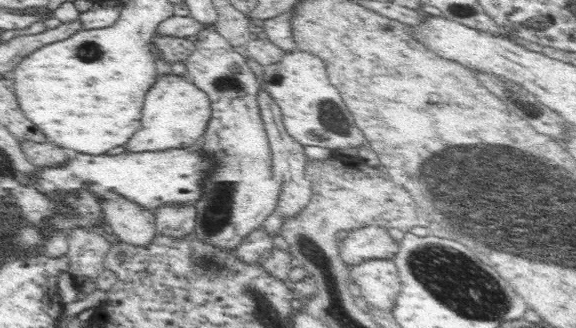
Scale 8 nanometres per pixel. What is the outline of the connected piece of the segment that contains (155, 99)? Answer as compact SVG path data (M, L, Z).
M173 73L160 76L146 94L142 108L142 128L128 142L128 150L144 152L144 150L190 148L204 136L211 114L208 95L192 84L186 76L174 76Z

